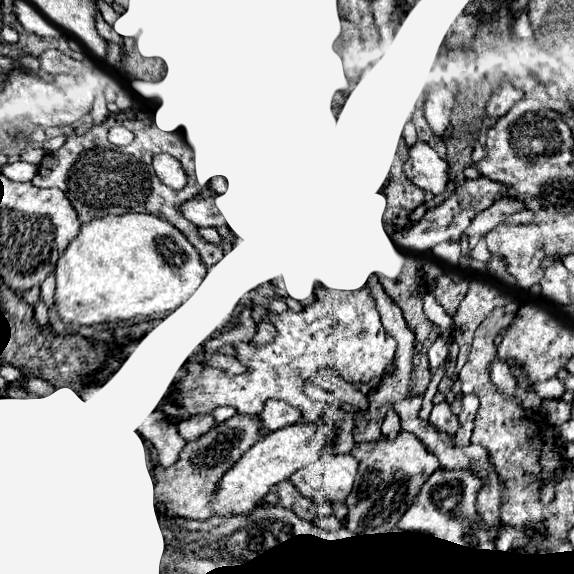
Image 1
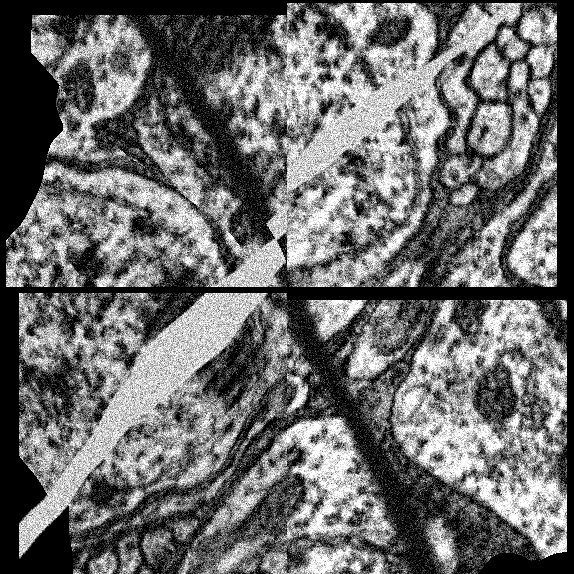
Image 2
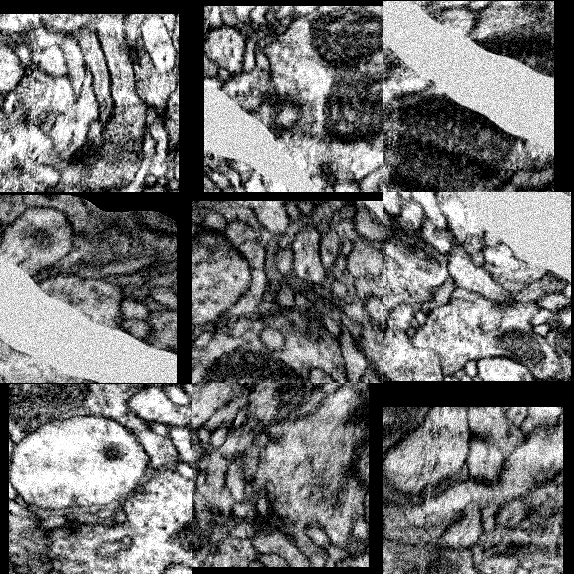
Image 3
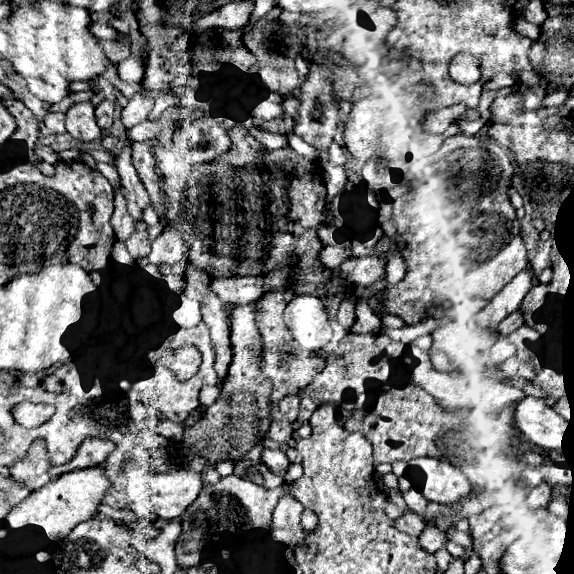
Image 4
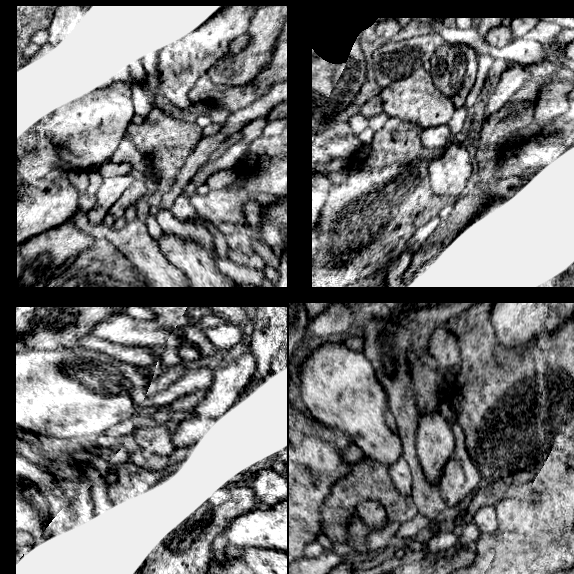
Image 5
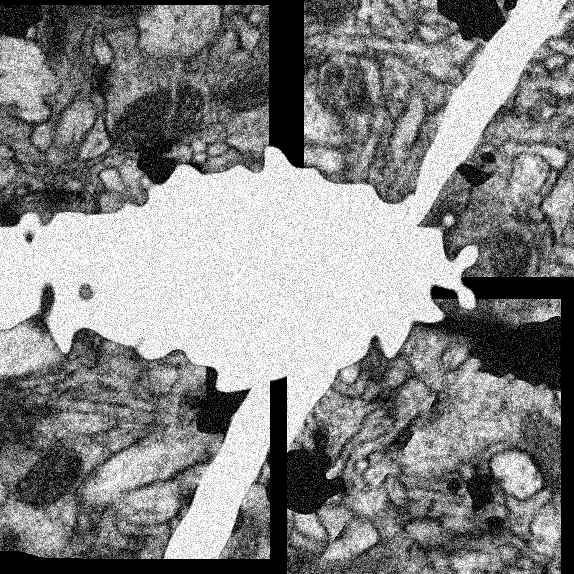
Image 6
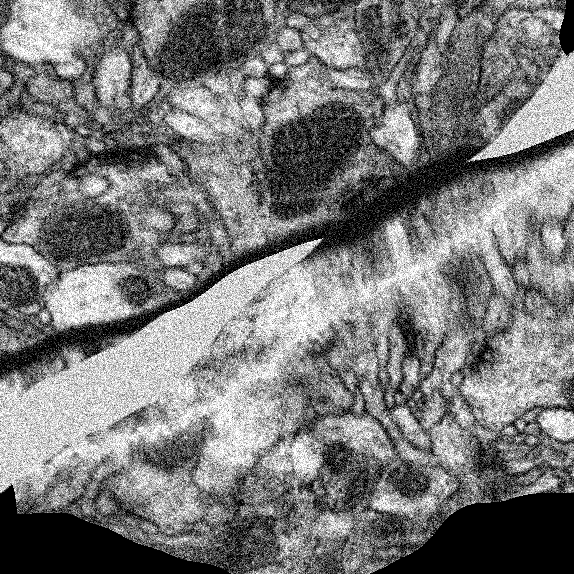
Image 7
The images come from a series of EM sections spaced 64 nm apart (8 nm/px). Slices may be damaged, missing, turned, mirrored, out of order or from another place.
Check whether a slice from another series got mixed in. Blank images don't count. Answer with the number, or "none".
2

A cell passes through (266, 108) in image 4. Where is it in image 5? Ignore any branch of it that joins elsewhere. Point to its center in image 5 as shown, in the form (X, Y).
(438, 138)

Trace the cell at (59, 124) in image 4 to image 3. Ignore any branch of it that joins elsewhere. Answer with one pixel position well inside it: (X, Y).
(284, 262)

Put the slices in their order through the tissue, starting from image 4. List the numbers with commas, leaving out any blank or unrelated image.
4, 3, 1, 7, 6, 5

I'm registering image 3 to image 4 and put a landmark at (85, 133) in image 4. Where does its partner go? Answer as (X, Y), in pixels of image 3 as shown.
(309, 279)

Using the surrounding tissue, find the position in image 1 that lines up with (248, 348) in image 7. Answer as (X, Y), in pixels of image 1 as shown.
(332, 368)

